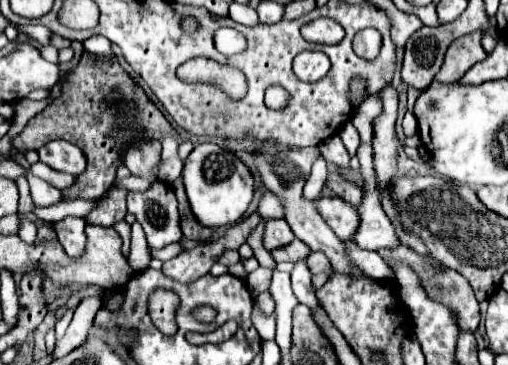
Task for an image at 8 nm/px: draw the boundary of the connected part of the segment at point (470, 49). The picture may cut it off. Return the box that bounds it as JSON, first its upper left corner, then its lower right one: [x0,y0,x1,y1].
[437,32,487,82]

